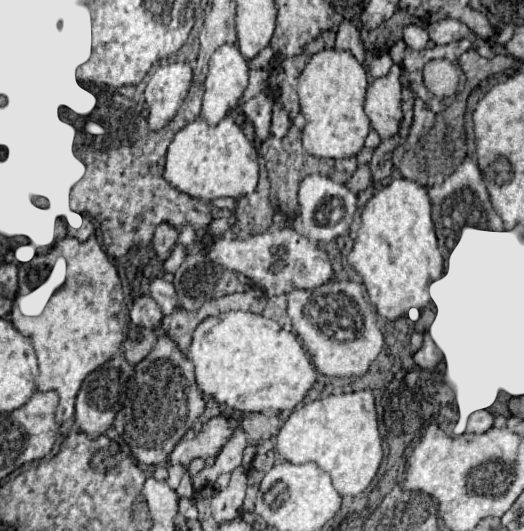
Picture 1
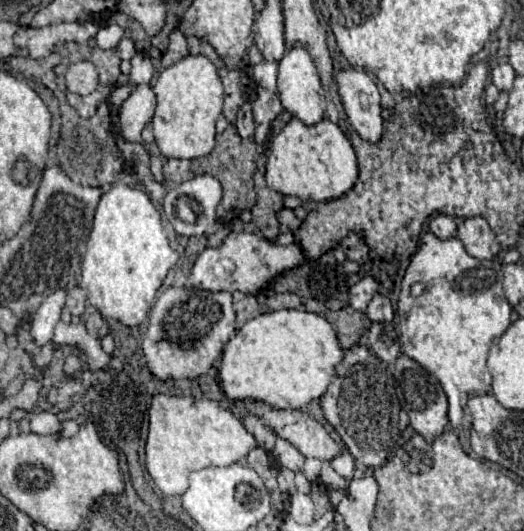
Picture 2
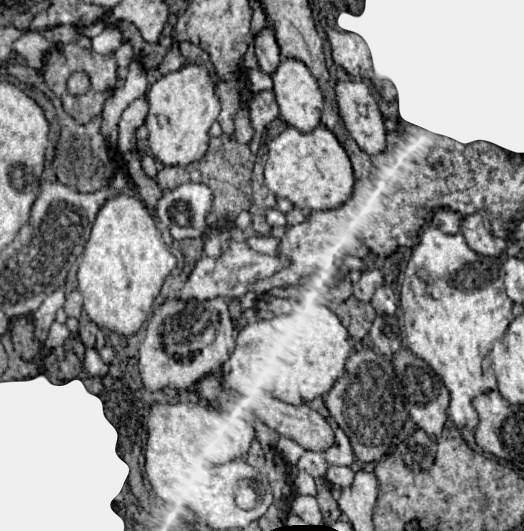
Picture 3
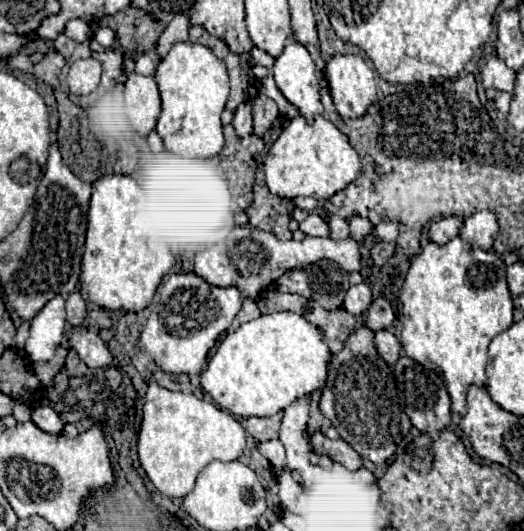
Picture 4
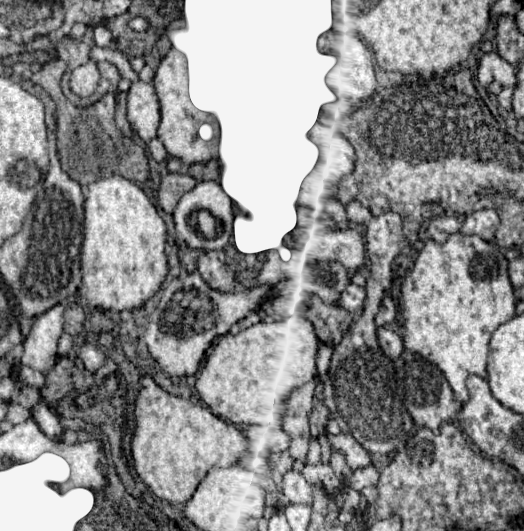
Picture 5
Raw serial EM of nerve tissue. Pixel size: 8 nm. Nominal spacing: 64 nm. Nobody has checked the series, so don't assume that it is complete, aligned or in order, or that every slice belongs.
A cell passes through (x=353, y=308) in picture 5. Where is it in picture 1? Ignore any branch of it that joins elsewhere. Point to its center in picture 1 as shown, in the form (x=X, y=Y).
(x=164, y=294)

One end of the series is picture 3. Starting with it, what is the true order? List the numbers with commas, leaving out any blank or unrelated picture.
3, 2, 1, 4, 5

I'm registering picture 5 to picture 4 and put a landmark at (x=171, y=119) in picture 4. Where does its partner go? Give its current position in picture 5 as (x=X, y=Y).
(x=170, y=125)

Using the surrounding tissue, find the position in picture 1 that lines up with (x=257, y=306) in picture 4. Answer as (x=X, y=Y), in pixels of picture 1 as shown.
(x=266, y=306)

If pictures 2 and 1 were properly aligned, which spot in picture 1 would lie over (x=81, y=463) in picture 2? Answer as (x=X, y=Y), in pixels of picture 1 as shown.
(x=442, y=463)

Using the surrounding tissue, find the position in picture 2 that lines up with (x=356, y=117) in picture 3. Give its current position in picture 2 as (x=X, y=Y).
(x=359, y=112)

